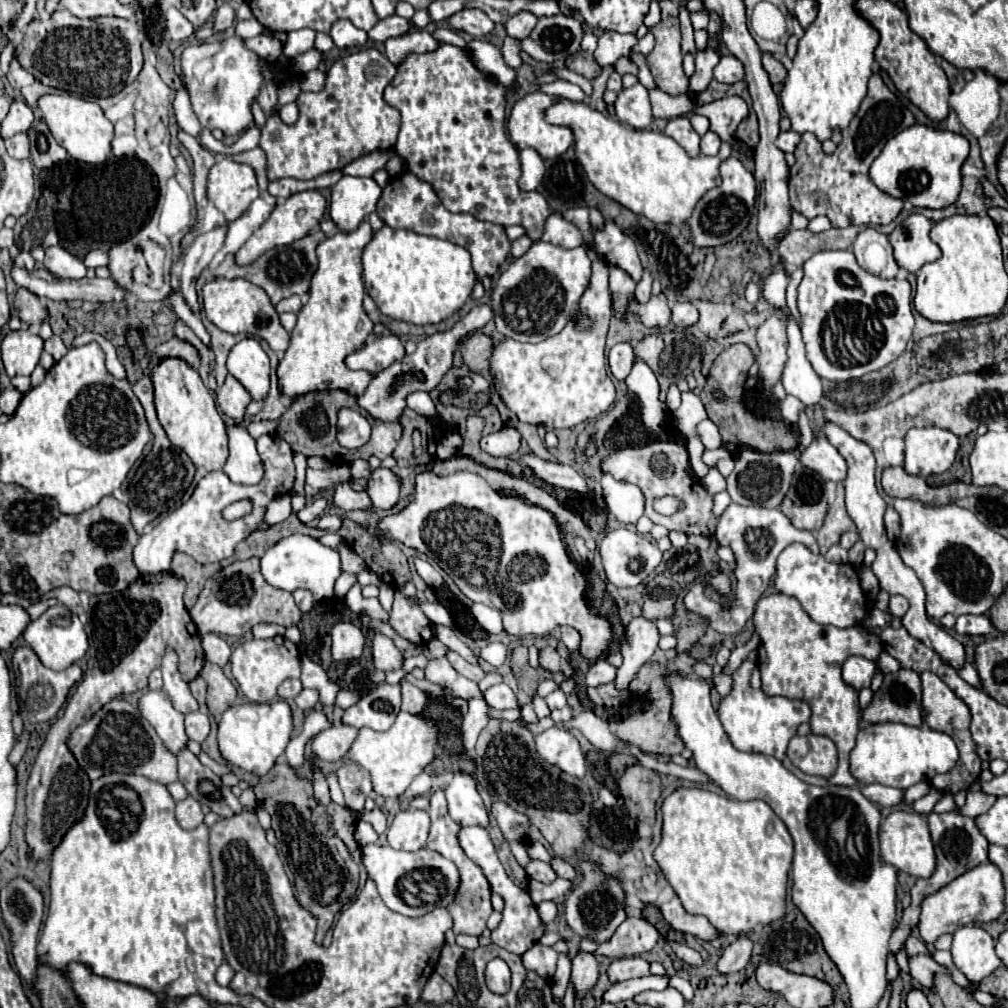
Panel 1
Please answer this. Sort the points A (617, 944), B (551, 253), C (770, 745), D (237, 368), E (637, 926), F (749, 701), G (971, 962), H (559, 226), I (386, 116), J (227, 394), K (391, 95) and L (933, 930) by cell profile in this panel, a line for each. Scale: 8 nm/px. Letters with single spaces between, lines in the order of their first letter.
A E
B
C F
D
G
H
I
J
K
L

